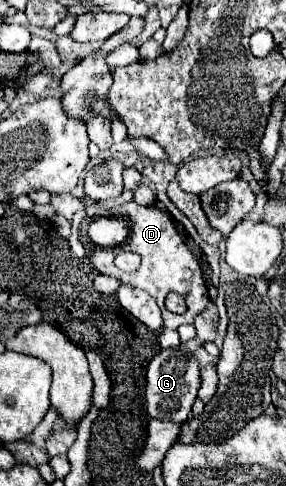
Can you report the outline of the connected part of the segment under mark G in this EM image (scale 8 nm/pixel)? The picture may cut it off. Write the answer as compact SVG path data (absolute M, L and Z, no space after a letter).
M182 346L162 350L160 354L156 354L150 360L148 372L146 372L144 404L146 404L148 416L156 418L156 420L164 420L164 422L182 424L190 416L192 404L198 394L198 386L200 386L200 366L198 366L196 358Z

